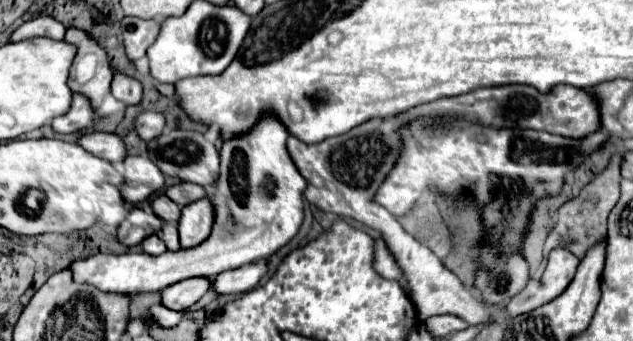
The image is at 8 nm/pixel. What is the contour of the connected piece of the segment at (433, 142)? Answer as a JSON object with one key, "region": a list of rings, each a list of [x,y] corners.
{"region":[[[414,121],[402,129],[406,149],[402,149],[398,165],[388,173],[374,201],[392,215],[404,217],[428,189],[444,191],[452,201],[468,193],[484,223],[484,237],[478,243],[480,267],[476,269],[474,287],[482,291],[482,297],[516,297],[530,281],[530,267],[522,255],[522,245],[528,235],[534,203],[560,195],[564,175],[576,171],[584,157],[602,149],[610,137],[604,131],[590,133],[582,139],[532,129],[512,133],[510,129],[496,131],[462,121],[450,129],[436,131],[426,131],[426,125],[428,121]]]}

